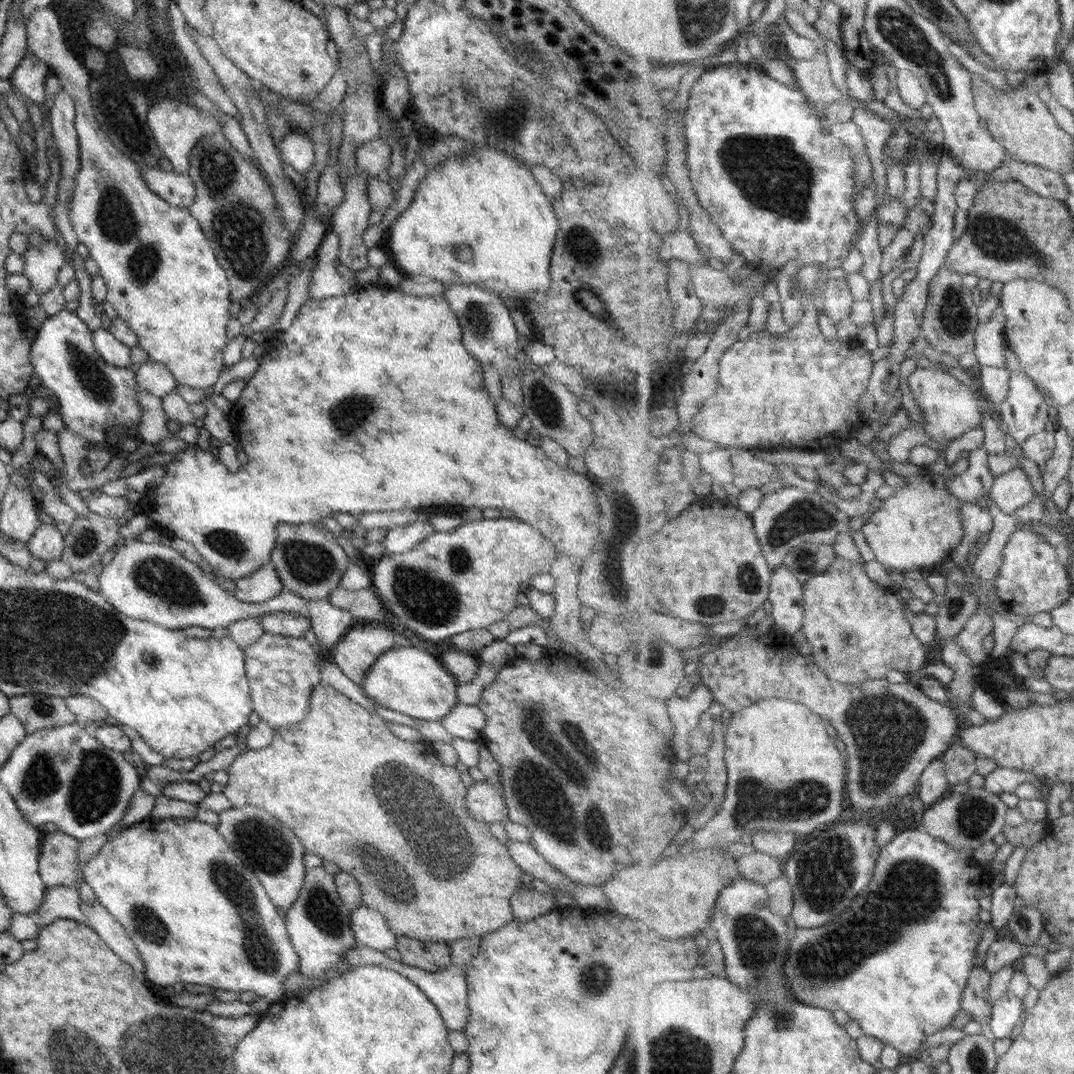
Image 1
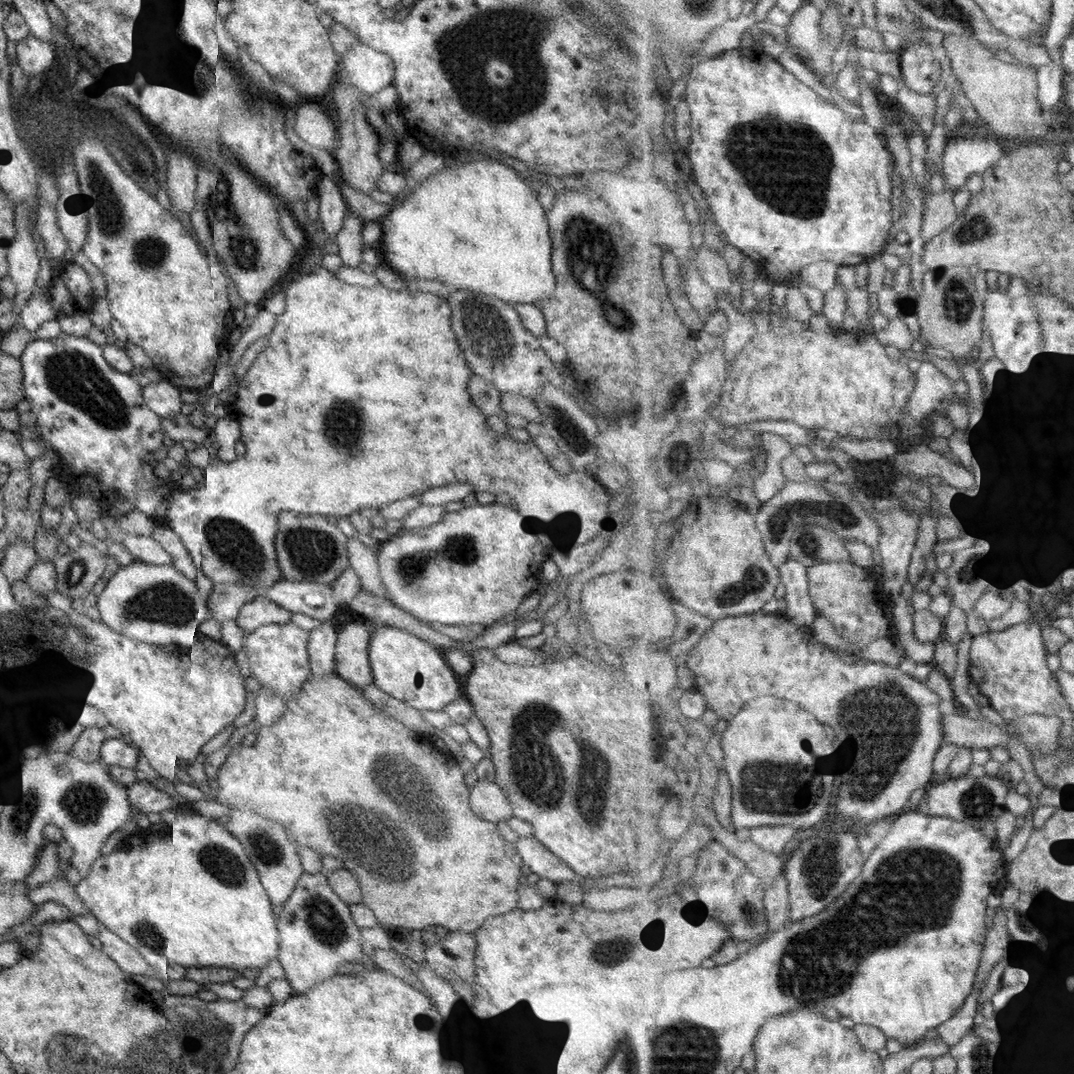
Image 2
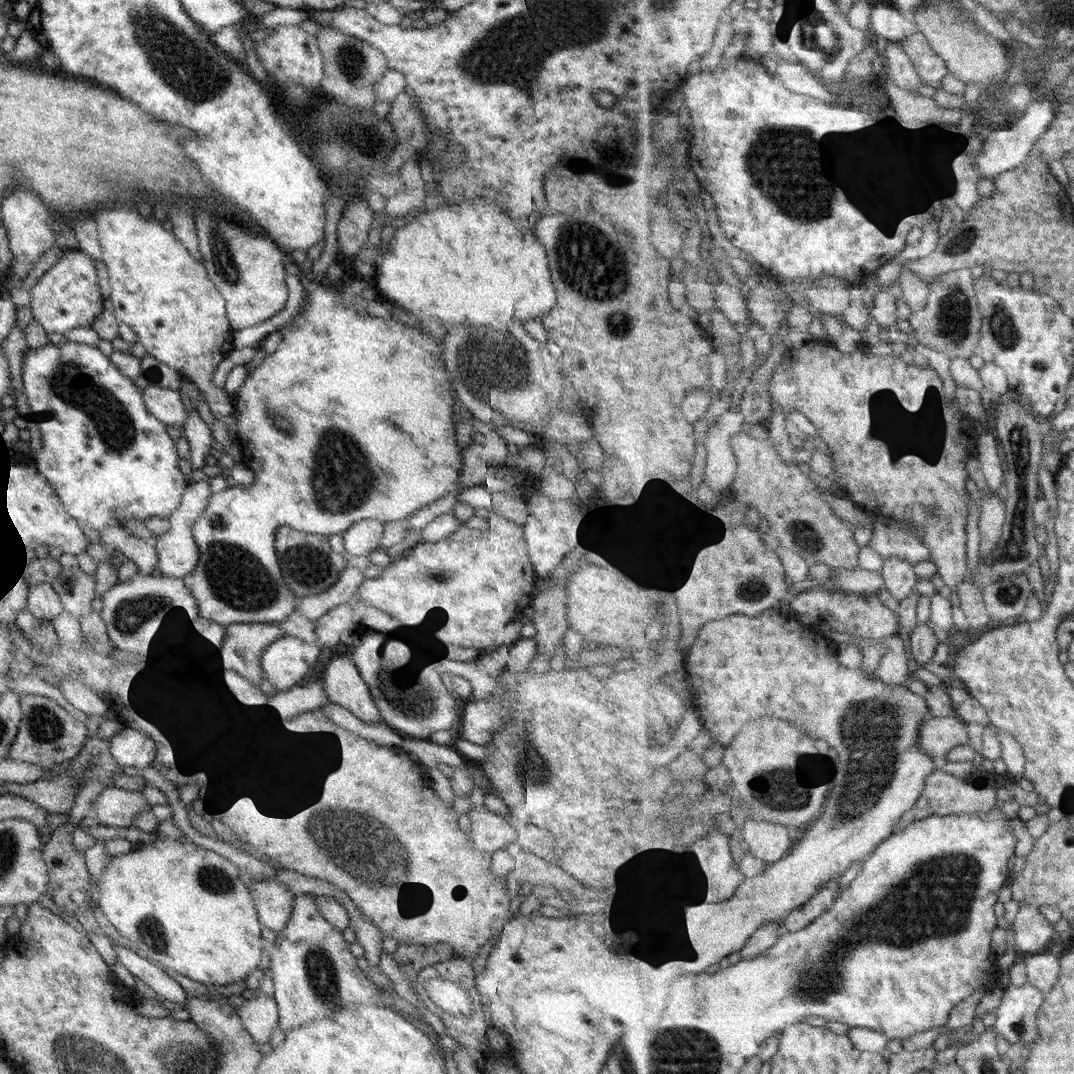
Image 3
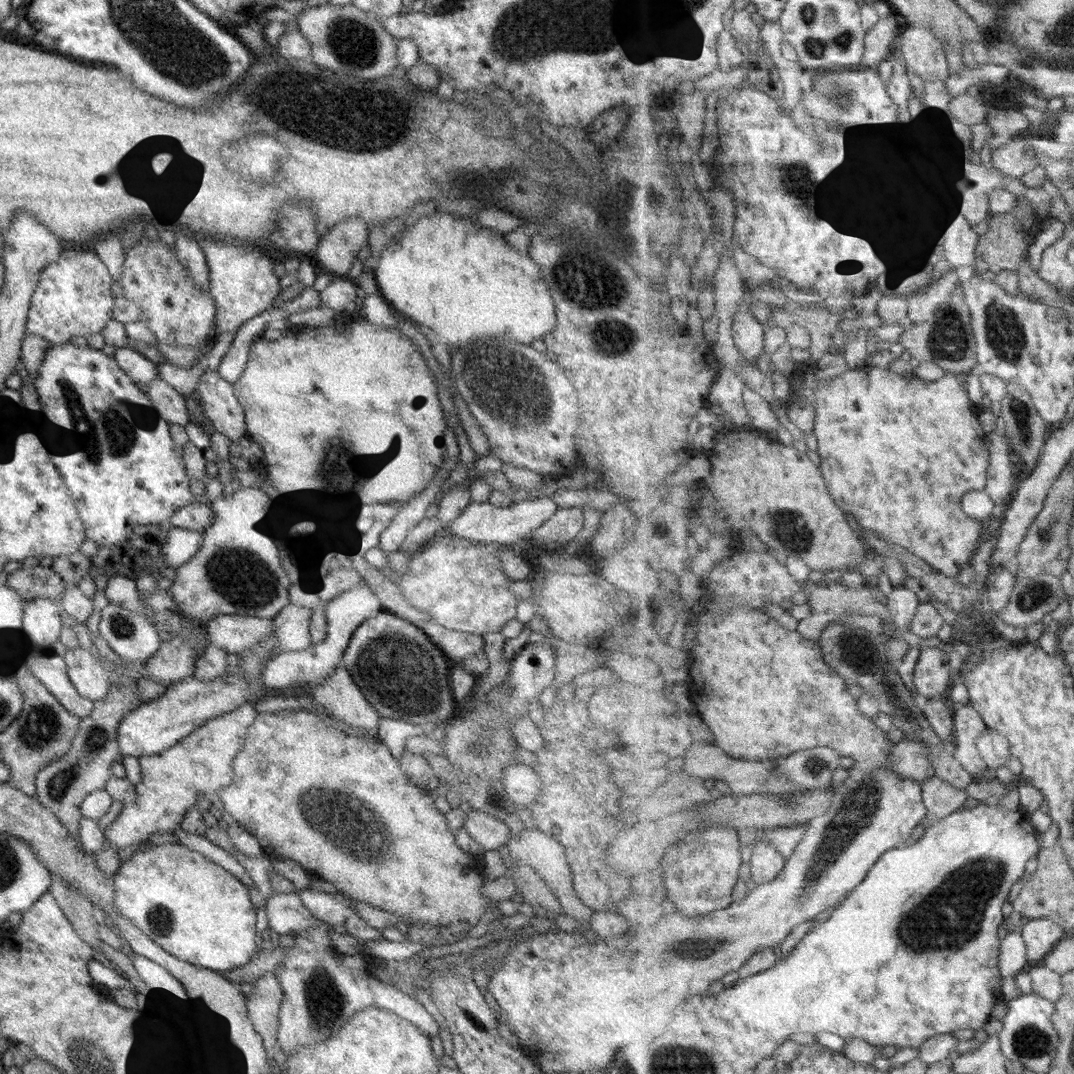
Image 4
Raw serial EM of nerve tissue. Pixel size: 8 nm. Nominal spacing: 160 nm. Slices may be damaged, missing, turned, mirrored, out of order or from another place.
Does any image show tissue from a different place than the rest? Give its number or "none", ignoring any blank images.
none

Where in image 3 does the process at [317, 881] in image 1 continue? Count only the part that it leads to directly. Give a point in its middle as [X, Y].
[314, 975]

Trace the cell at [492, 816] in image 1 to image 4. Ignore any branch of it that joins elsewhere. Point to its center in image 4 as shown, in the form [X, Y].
[491, 835]

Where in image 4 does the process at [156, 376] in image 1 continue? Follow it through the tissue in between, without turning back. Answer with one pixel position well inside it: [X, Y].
[165, 399]

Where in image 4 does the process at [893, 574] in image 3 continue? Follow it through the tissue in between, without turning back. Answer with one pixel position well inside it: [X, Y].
[903, 604]

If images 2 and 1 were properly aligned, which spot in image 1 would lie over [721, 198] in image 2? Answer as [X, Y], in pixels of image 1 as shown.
[720, 209]

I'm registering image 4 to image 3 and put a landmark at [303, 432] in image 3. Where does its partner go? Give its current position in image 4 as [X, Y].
[303, 423]

